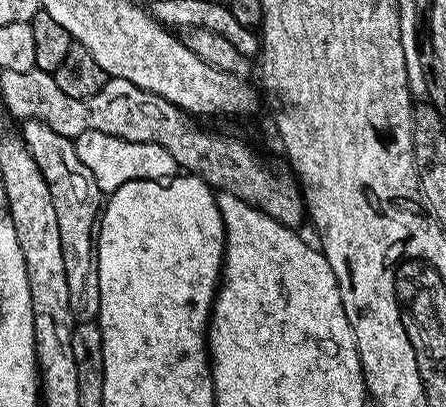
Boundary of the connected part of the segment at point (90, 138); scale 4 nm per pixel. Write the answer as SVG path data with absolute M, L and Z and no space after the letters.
M89 131L73 136L76 157L92 173L92 181L96 181L98 190L109 193L120 189L120 185L128 185L128 181L165 181L179 174L178 162L168 153L168 149L160 149L155 143L140 141L124 141L120 137L112 137L108 133Z

